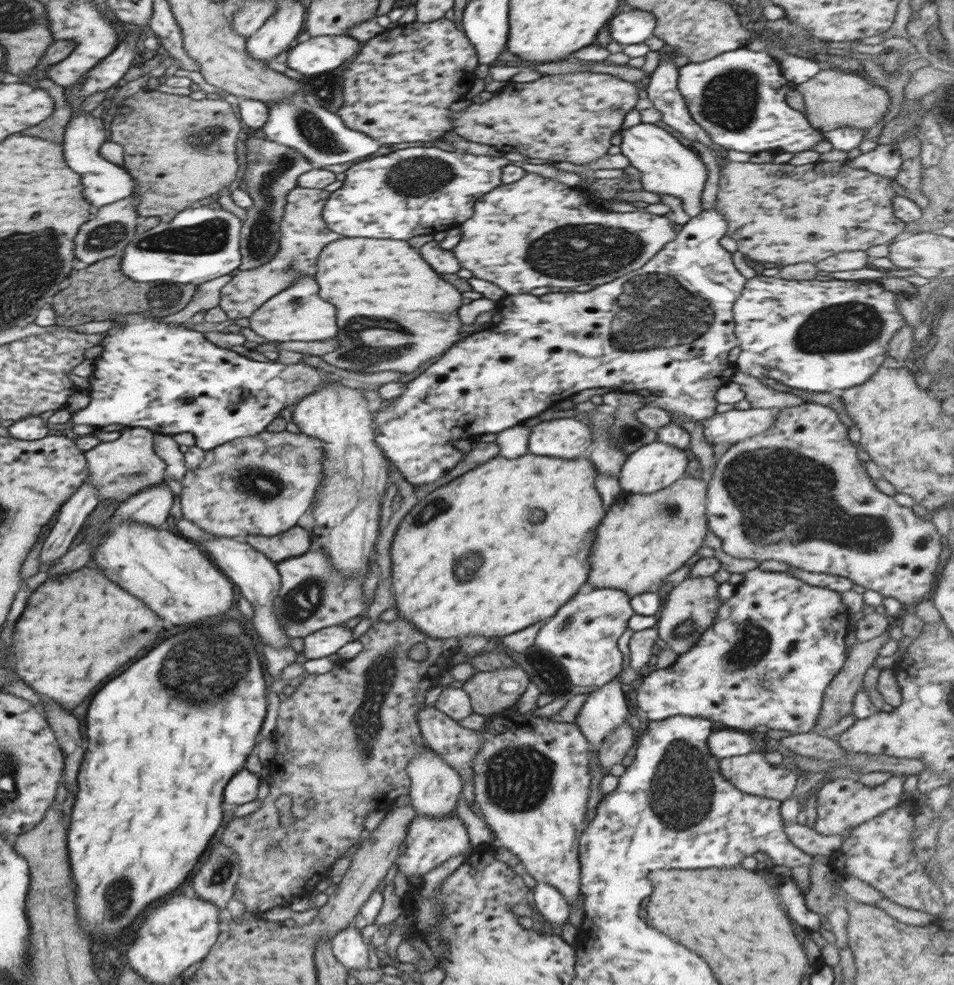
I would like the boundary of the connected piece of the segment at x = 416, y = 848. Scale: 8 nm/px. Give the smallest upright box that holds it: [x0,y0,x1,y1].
[397,812,473,879]

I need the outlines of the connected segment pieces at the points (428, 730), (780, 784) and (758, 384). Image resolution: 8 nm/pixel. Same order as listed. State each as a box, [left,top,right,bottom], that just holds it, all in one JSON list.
[[416,704,484,782],[719,751,798,802],[730,371,804,408]]

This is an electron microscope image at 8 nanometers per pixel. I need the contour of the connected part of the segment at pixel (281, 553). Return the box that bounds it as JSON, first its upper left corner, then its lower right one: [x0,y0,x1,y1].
[243,525,311,563]

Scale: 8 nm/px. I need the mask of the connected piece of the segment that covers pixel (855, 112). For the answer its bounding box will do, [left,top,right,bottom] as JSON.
[795,70,890,133]

